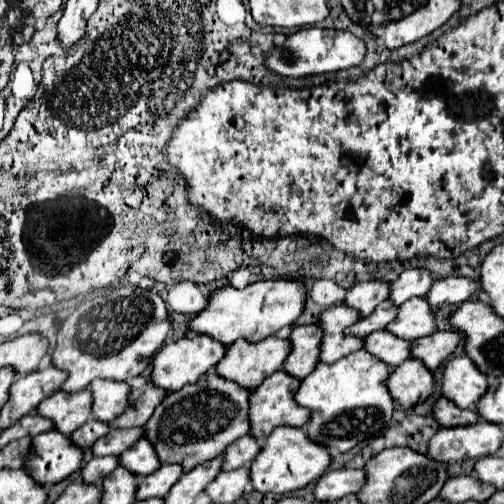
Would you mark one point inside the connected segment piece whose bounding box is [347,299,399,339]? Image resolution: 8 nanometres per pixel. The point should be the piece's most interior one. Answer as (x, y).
(385, 313)

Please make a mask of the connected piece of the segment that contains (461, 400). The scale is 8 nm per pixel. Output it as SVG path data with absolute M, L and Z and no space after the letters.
M467 355L455 357L447 363L443 373L443 395L453 399L461 409L469 409L471 405L479 403L479 397L487 393L487 387L487 377L475 363L471 363Z

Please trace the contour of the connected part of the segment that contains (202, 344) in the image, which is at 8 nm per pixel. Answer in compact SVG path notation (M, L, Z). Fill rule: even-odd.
M191 335L191 337L183 337L175 343L163 345L161 351L155 355L153 359L153 371L151 371L151 381L157 387L163 387L167 391L175 391L181 389L183 385L197 381L203 373L207 373L207 369L213 369L227 353L227 347L223 343L219 343L217 339L209 337L209 335Z

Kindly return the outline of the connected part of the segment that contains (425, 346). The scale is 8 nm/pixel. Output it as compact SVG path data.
M437 331L431 337L423 337L411 343L411 357L421 359L431 371L437 371L441 363L455 351L461 337L455 331Z

